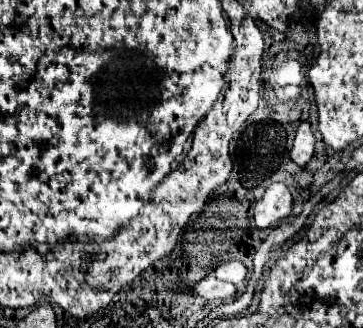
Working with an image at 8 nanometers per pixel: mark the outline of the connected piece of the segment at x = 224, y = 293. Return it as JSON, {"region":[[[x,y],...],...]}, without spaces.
{"region":[[[209,275],[207,279],[201,279],[195,289],[193,289],[193,295],[199,295],[203,299],[209,299],[209,301],[229,301],[233,299],[237,293],[237,287],[233,283],[225,283],[225,281],[219,281],[217,277]]]}

